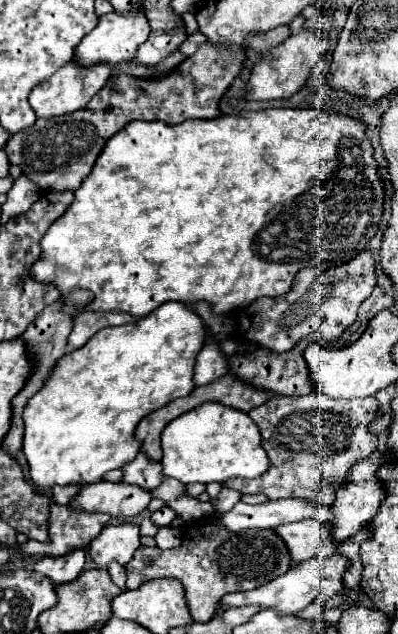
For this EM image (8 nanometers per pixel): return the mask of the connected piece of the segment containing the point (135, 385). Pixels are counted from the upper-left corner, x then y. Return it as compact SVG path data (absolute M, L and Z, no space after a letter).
M169 301L169 303L163 303L159 305L153 313L145 315L143 319L139 319L139 323L125 323L125 325L119 325L119 327L105 327L101 329L97 335L93 335L81 349L73 351L73 353L67 353L65 357L61 357L57 361L57 367L53 369L53 375L45 381L43 389L31 397L31 401L27 403L25 407L25 413L23 413L23 421L25 421L25 441L23 441L23 451L25 451L25 457L29 461L29 471L31 471L31 479L49 489L53 487L55 483L57 485L69 485L69 483L95 483L95 481L101 481L101 475L111 471L111 469L119 469L123 467L125 463L129 463L137 453L139 453L139 447L137 445L137 439L133 437L135 433L135 427L137 423L161 409L163 405L167 405L169 401L177 399L177 397L185 397L189 395L193 389L195 389L195 383L193 383L193 373L195 373L195 361L197 361L197 353L203 349L205 345L205 337L207 337L207 329L205 329L205 323L203 319L191 311L187 305L181 305L179 301Z

